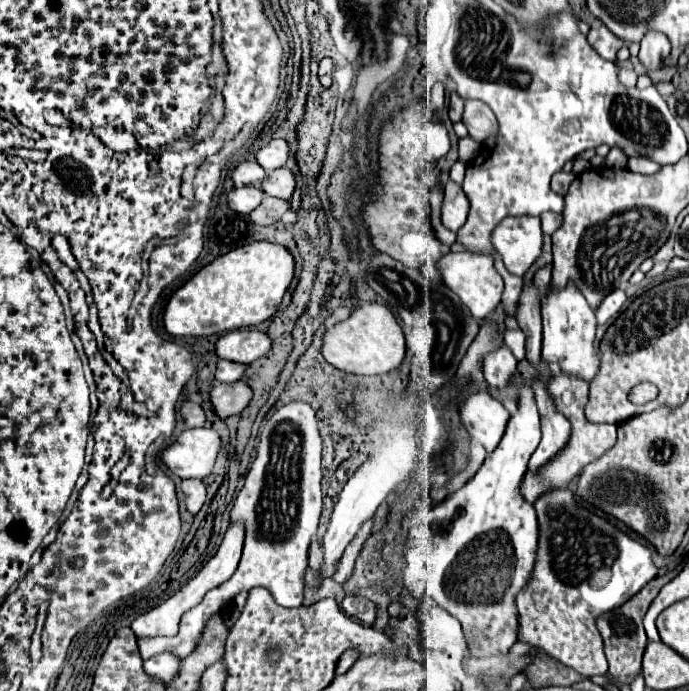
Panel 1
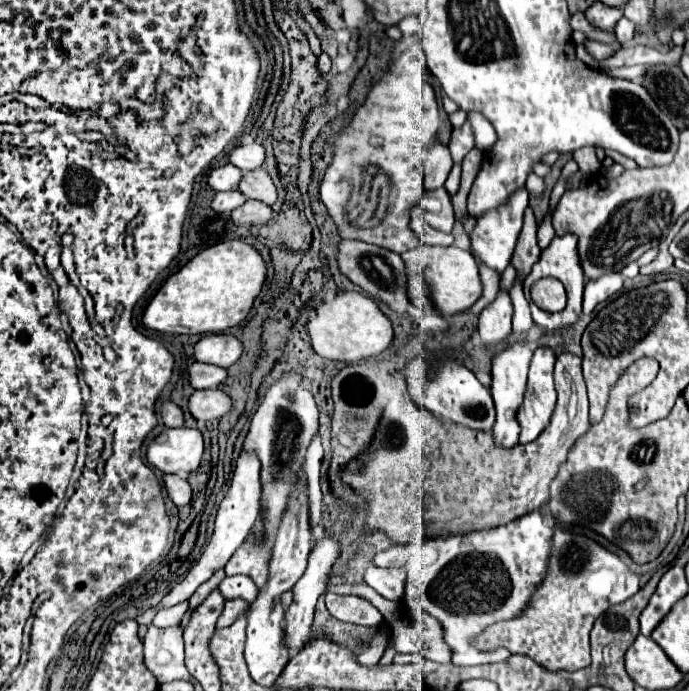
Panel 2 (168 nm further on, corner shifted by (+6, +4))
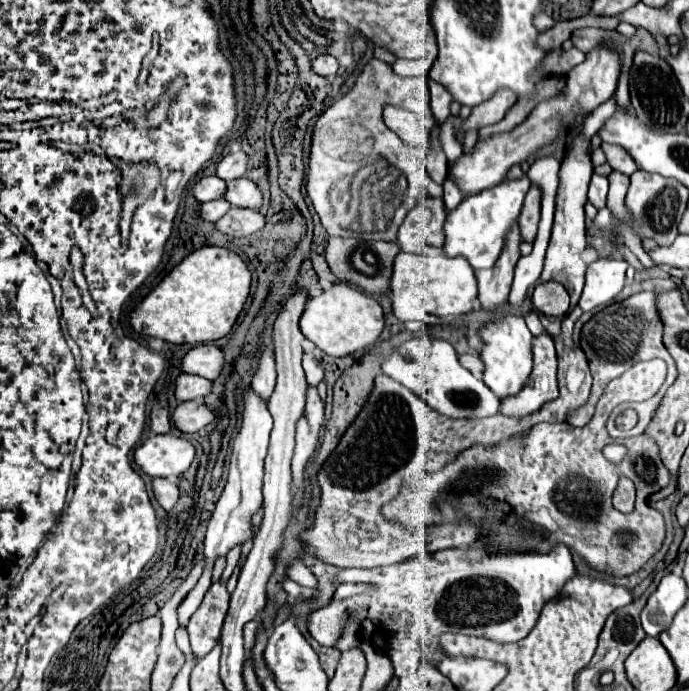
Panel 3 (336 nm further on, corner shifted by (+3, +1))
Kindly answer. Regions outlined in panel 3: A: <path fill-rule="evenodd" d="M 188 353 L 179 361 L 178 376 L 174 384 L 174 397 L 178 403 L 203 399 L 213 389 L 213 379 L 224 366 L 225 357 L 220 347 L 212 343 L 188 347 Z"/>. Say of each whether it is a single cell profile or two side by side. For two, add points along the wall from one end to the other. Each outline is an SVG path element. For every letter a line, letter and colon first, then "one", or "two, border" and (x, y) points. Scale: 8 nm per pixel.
A: two, border (178, 372), (204, 376), (212, 380)

